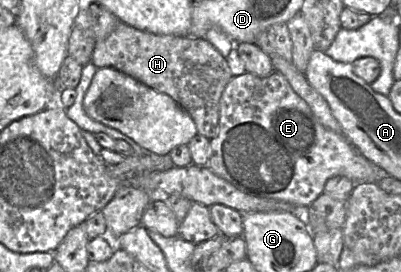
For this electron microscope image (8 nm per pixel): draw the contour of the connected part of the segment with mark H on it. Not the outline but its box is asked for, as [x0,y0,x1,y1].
[91,21,233,139]

